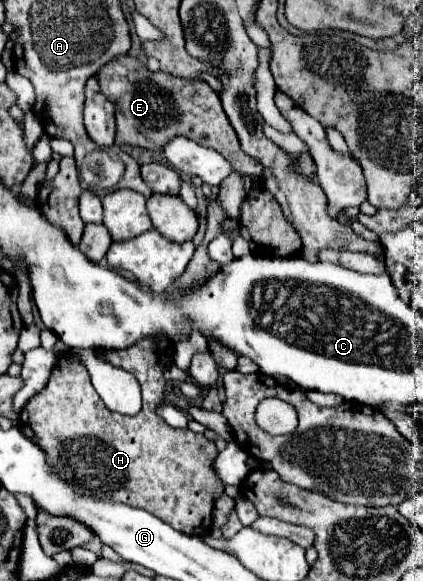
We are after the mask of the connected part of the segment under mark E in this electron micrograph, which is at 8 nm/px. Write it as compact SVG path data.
M120 56L104 64L98 70L96 80L102 92L116 106L116 144L132 144L156 150L162 148L168 138L186 136L224 154L232 162L234 172L244 176L262 174L262 162L240 150L236 132L222 110L220 96L206 82L176 78L164 72L148 72L146 66L130 56Z

